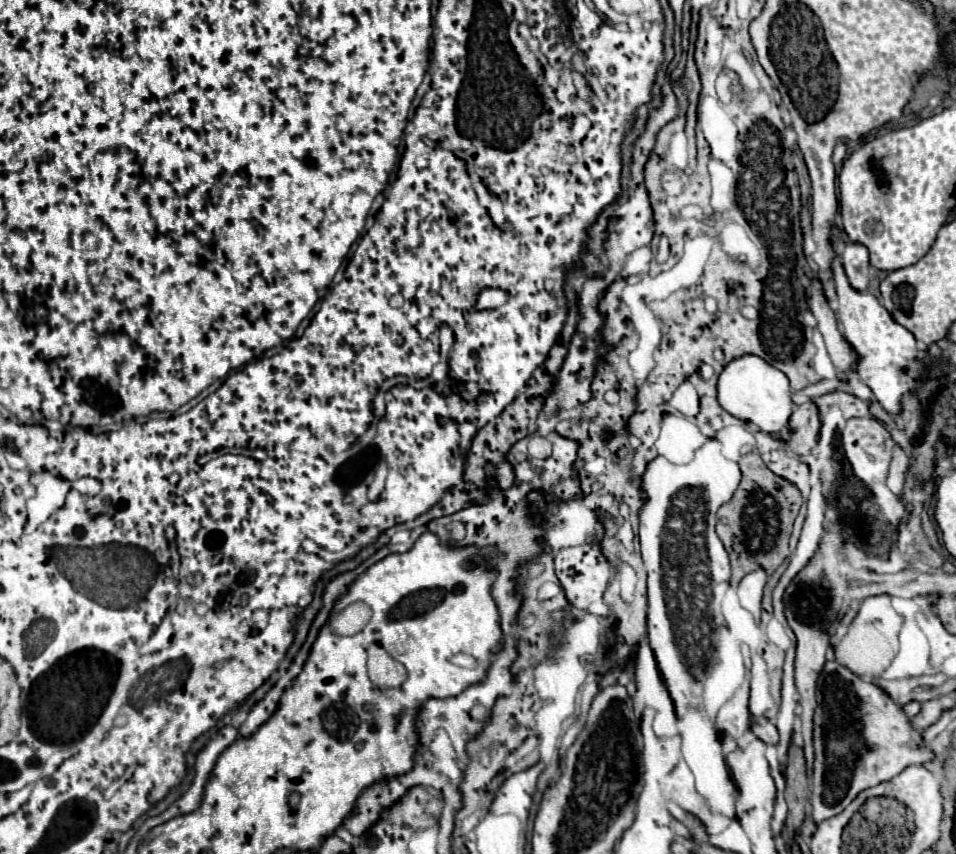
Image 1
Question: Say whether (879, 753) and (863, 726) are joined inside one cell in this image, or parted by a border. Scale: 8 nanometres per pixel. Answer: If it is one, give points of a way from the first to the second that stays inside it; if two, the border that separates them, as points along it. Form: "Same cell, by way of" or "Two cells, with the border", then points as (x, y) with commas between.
Same cell, by way of (876, 739)

